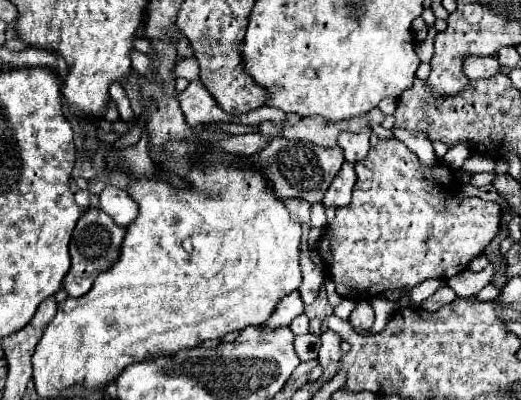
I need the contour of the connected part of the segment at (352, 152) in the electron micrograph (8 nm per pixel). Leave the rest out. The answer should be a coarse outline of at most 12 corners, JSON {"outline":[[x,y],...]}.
{"outline":[[341,132],[345,160],[355,164],[369,152],[369,132]]}

